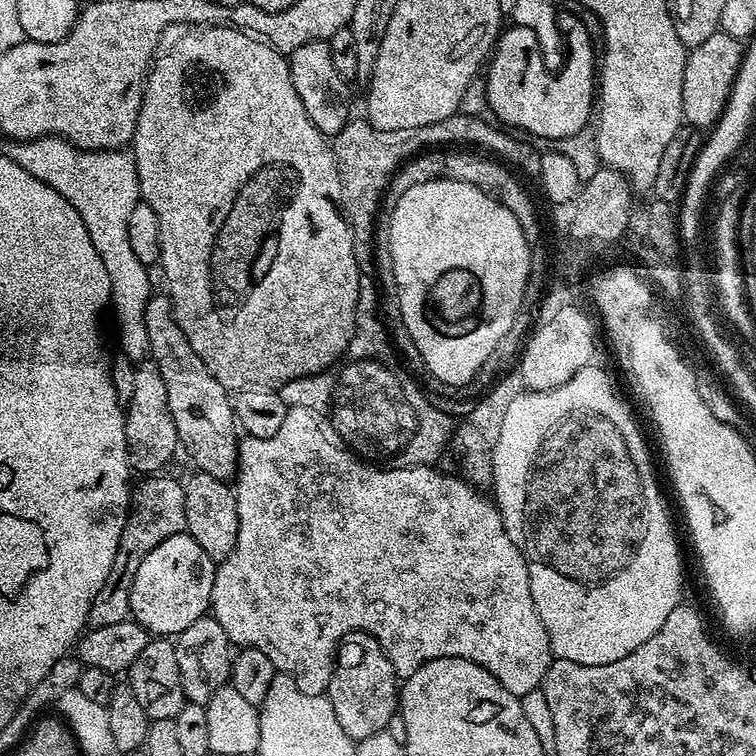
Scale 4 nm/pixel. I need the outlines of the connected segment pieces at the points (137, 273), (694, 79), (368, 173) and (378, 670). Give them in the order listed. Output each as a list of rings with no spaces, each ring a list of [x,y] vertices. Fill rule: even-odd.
[[[40,136],[36,140],[12,142],[7,145],[6,154],[22,170],[34,174],[46,186],[58,190],[82,218],[94,242],[94,250],[106,266],[110,278],[110,316],[116,319],[116,336],[120,339],[119,351],[133,362],[139,362],[148,356],[148,339],[144,311],[148,301],[154,295],[149,269],[134,254],[130,247],[130,233],[126,225],[130,222],[130,213],[134,206],[141,203],[140,183],[136,159],[131,151],[87,152],[84,148],[75,148],[69,140],[61,136]],[[113,304],[113,308],[112,308]]]
[[[715,32],[698,46],[690,49],[686,70],[682,74],[682,114],[684,124],[697,130],[715,128],[726,110],[735,76],[743,60],[745,45],[725,32]],[[705,128],[705,129],[704,129]]]
[[[464,115],[442,118],[442,122],[430,122],[430,126],[418,126],[414,130],[393,132],[378,130],[369,124],[367,119],[352,118],[339,133],[331,137],[332,153],[344,181],[344,202],[348,204],[348,216],[352,216],[352,227],[355,229],[355,254],[361,274],[371,273],[374,268],[374,229],[378,224],[376,211],[381,211],[384,193],[388,190],[388,181],[395,176],[396,169],[413,156],[429,150],[440,150],[445,146],[471,146],[481,153],[491,154],[507,162],[513,169],[521,168],[532,178],[539,177],[539,151],[535,152],[530,145],[515,140],[511,131],[497,126],[491,119],[488,121],[480,116]]]
[[[348,632],[341,638],[336,645],[336,662],[326,695],[351,740],[370,738],[370,734],[387,729],[398,712],[398,677],[383,646],[374,637],[365,632]]]

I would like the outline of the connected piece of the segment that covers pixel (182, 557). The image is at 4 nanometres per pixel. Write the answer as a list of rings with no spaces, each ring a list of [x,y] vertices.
[[[187,534],[171,536],[166,542],[158,542],[146,558],[142,558],[142,566],[138,566],[138,574],[134,574],[134,586],[130,586],[130,616],[140,624],[149,634],[156,638],[175,638],[186,626],[194,626],[198,618],[202,618],[209,611],[214,590],[217,561],[212,560],[194,542],[194,538]]]

